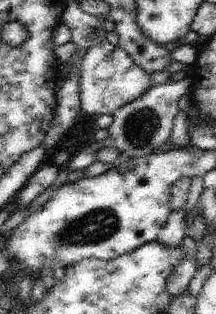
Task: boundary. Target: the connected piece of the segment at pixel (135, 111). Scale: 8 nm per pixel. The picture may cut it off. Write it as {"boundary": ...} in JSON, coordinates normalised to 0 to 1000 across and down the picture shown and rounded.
{"boundary":[[[861,242],[819,261],[769,268],[699,271],[699,280],[657,299],[625,325],[560,344],[542,363],[528,363],[528,385],[500,408],[509,436],[458,452],[449,465],[421,465],[421,478],[384,484],[375,497],[347,503],[347,545],[394,541],[421,529],[421,503],[449,513],[449,490],[486,465],[532,465],[569,484],[588,484],[606,500],[653,500],[699,494],[727,471],[745,468],[792,433],[801,408],[801,379],[829,354],[829,312],[847,303],[894,303],[903,293],[903,245]]]}

